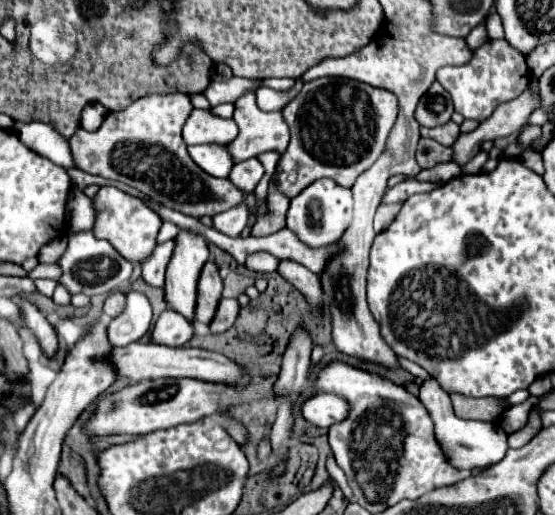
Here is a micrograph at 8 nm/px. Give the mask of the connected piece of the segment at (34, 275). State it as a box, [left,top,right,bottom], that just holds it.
[27,265,59,279]

